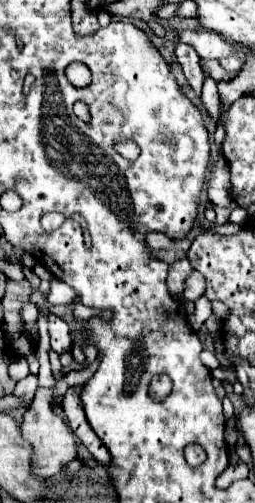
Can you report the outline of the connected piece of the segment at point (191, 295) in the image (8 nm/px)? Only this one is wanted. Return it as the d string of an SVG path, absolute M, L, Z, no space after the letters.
M192 271L184 281L184 297L188 301L196 301L204 295L204 277L198 271Z

